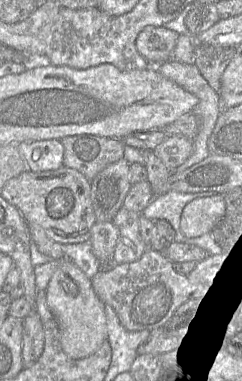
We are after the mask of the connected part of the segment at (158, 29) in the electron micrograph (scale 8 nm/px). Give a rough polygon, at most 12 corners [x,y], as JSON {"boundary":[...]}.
{"boundary":[[146,26],[137,51],[151,66],[173,58],[177,32]]}

